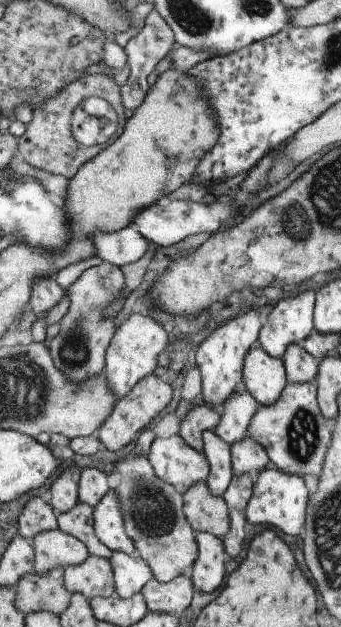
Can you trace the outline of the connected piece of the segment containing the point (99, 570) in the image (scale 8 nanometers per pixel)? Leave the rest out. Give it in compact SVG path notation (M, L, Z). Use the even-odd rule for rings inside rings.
M89 555L79 565L63 567L63 585L69 593L81 593L88 600L115 595L112 569L107 558Z

